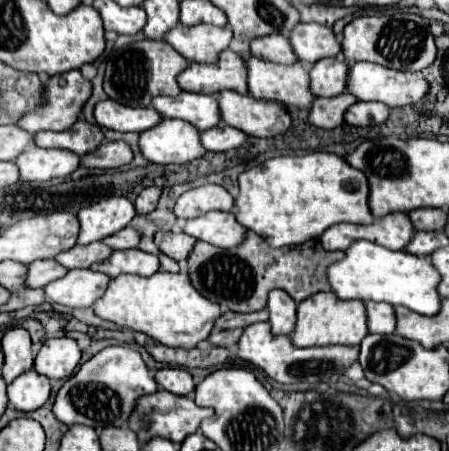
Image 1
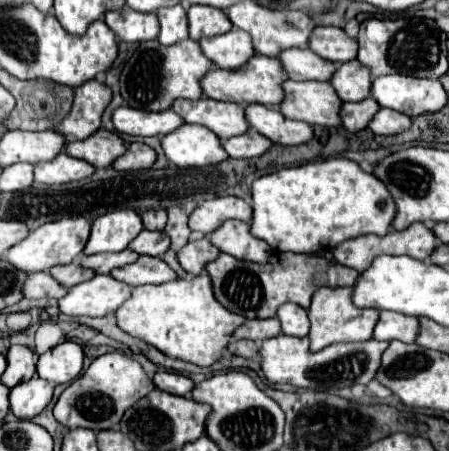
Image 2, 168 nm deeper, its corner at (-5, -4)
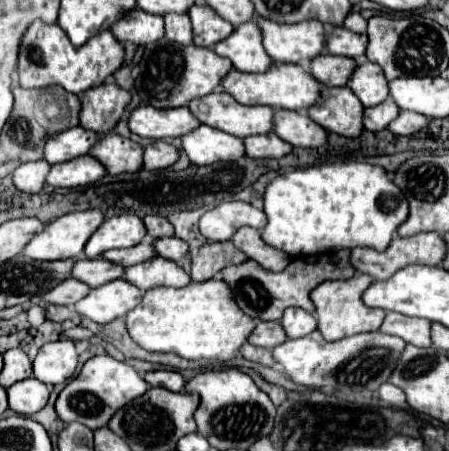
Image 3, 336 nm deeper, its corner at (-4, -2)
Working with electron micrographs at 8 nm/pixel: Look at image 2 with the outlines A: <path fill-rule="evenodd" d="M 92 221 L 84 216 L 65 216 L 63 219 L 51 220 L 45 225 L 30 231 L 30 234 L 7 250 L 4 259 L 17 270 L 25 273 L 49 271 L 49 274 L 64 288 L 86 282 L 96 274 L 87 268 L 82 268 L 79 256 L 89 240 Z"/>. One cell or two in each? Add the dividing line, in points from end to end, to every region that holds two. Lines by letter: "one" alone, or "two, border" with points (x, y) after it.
A: two, border (78, 260), (76, 259), (66, 264), (53, 265), (48, 270)

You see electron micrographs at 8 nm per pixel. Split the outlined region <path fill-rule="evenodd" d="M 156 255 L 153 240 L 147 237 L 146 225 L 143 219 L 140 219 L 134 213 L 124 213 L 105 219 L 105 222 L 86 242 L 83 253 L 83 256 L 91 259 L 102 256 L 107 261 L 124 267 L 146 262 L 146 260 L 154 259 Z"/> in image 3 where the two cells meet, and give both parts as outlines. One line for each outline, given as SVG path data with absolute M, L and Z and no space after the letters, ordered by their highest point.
M124 213L105 219L98 230L90 236L83 256L98 258L104 252L112 249L131 248L147 237L146 225L143 219L134 213Z
M145 237L137 246L108 250L102 257L119 266L130 267L154 259L156 255L153 240Z

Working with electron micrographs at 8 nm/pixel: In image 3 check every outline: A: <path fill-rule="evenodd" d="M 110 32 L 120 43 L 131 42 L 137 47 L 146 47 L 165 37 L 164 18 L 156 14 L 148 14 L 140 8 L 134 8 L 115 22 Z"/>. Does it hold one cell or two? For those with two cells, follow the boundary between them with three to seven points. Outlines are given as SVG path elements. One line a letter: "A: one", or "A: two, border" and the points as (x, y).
A: one

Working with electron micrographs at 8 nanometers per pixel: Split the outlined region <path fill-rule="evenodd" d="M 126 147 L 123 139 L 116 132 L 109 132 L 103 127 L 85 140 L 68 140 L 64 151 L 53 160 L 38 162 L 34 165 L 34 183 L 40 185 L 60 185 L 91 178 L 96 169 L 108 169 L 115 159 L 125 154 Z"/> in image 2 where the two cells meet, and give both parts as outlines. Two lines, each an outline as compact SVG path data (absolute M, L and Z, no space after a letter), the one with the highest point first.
M103 127L85 140L68 140L64 146L65 154L85 160L95 169L108 169L115 159L125 154L123 139L116 132L109 132Z
M61 151L53 160L34 165L34 183L60 185L91 178L96 169L79 158Z

